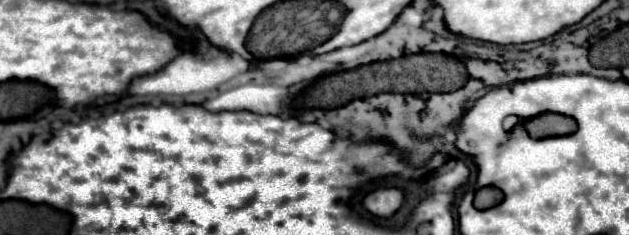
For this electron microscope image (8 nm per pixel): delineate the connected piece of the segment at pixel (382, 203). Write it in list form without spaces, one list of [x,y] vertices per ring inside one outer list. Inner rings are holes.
[[[377,188],[365,194],[363,206],[377,218],[391,218],[405,204],[405,192],[399,188]]]

